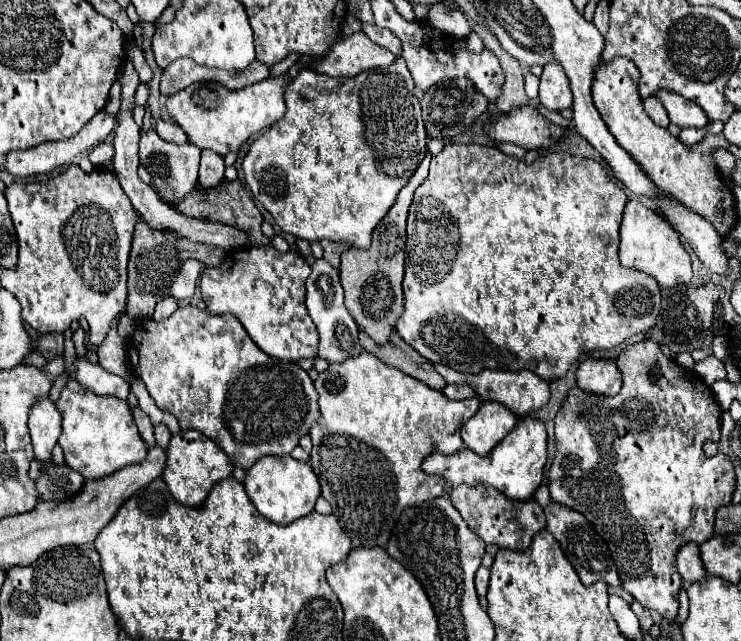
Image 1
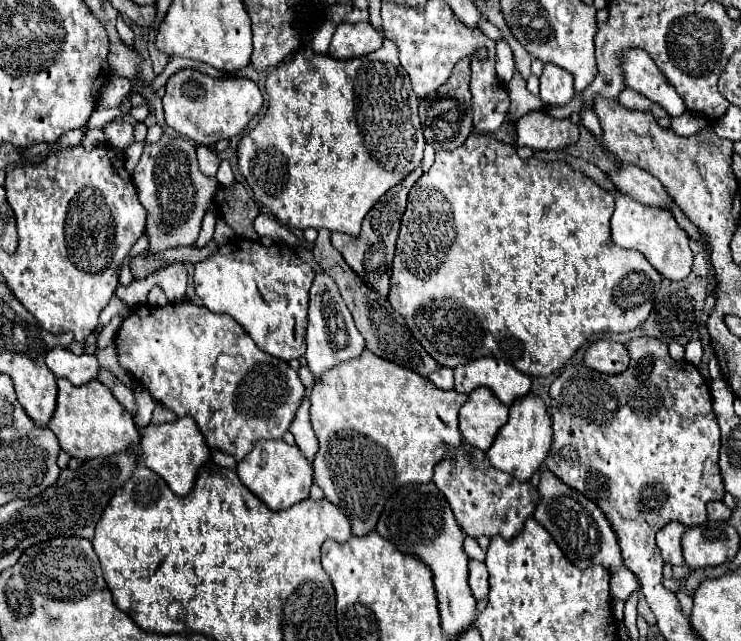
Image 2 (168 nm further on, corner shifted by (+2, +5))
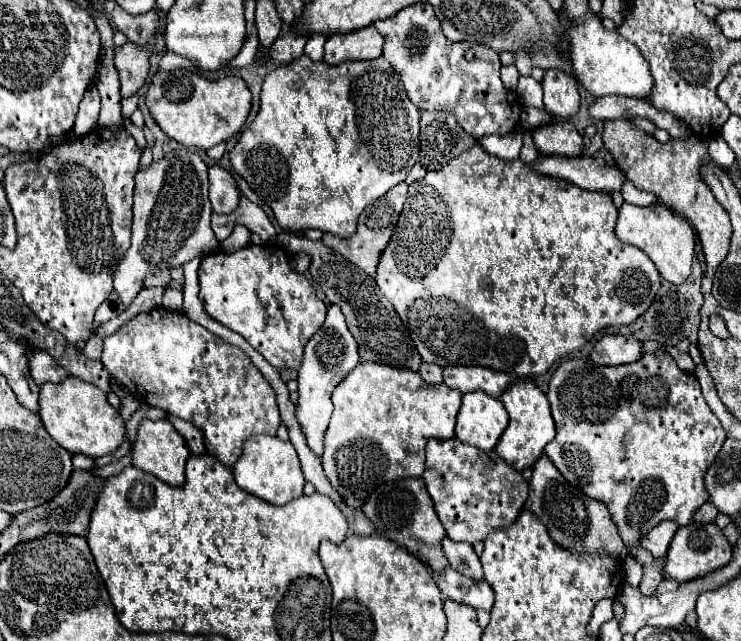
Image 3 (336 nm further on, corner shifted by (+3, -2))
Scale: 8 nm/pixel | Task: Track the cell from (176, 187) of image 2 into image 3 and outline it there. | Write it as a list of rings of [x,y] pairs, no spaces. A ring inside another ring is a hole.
[[[180,148],[180,150],[166,154],[162,160],[152,162],[150,168],[140,170],[136,174],[136,188],[134,188],[132,246],[124,254],[114,274],[114,290],[118,292],[120,300],[126,306],[130,306],[130,302],[144,288],[142,282],[148,274],[156,274],[160,270],[182,266],[196,256],[202,258],[202,256],[208,256],[210,252],[216,252],[218,240],[210,228],[210,216],[212,216],[212,206],[208,200],[208,166],[196,152],[188,148]]]

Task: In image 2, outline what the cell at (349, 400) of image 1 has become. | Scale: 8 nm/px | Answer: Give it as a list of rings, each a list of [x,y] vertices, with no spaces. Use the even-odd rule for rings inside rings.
[[[367,349],[361,357],[329,369],[329,373],[313,385],[309,401],[311,425],[319,441],[319,451],[313,459],[315,483],[323,489],[325,497],[345,513],[351,521],[351,531],[357,537],[375,531],[385,501],[399,487],[429,483],[433,479],[435,465],[439,465],[447,453],[453,453],[463,443],[457,427],[457,413],[467,401],[467,395],[437,389],[427,377],[421,377],[405,367],[397,367]]]

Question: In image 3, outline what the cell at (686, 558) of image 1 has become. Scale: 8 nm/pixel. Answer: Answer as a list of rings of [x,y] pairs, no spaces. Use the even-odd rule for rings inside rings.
[[[674,520],[660,522],[660,524],[656,524],[656,528],[652,528],[652,532],[648,532],[648,536],[644,536],[644,540],[640,540],[640,544],[648,552],[652,552],[652,556],[664,558],[676,530],[678,530],[678,524]]]

